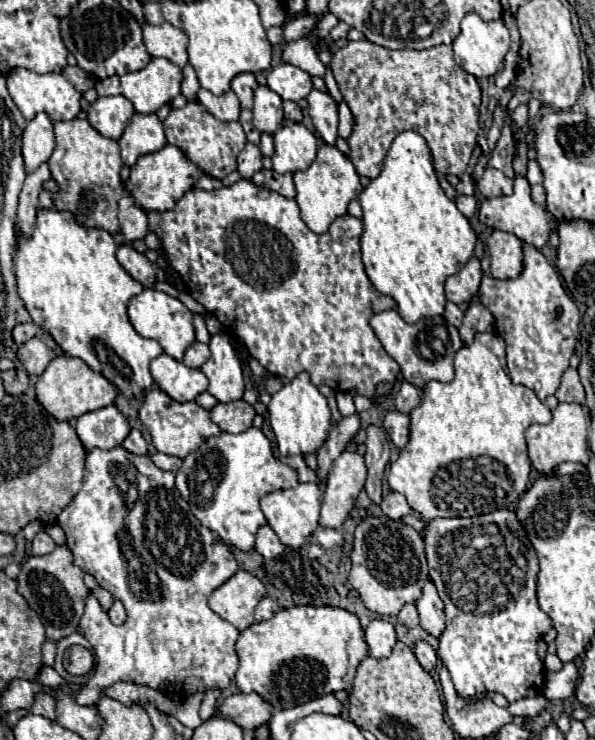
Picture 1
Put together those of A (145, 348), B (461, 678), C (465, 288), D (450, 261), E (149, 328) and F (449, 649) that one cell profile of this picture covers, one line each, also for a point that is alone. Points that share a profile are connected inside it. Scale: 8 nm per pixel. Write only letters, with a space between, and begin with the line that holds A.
A
B F
C
D
E

